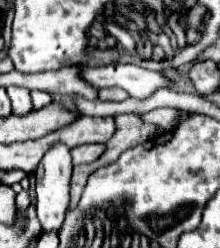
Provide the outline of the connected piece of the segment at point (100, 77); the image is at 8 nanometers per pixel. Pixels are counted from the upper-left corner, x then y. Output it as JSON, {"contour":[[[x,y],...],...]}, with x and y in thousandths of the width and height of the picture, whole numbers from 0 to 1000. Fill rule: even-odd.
{"contour":[[[495,258],[468,274],[368,266],[368,306],[432,355],[541,347],[577,363],[586,387],[632,395],[632,403],[668,403],[723,355],[777,347],[768,315],[750,315],[741,298],[659,282],[641,266],[605,266],[605,258]]]}

